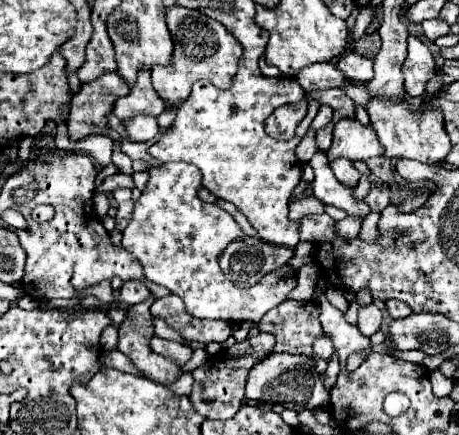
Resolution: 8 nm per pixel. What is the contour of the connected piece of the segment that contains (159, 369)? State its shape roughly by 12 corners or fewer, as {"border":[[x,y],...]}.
{"border":[[150,296],[128,308],[118,326],[118,350],[142,376],[170,386],[180,366],[152,352]]}

